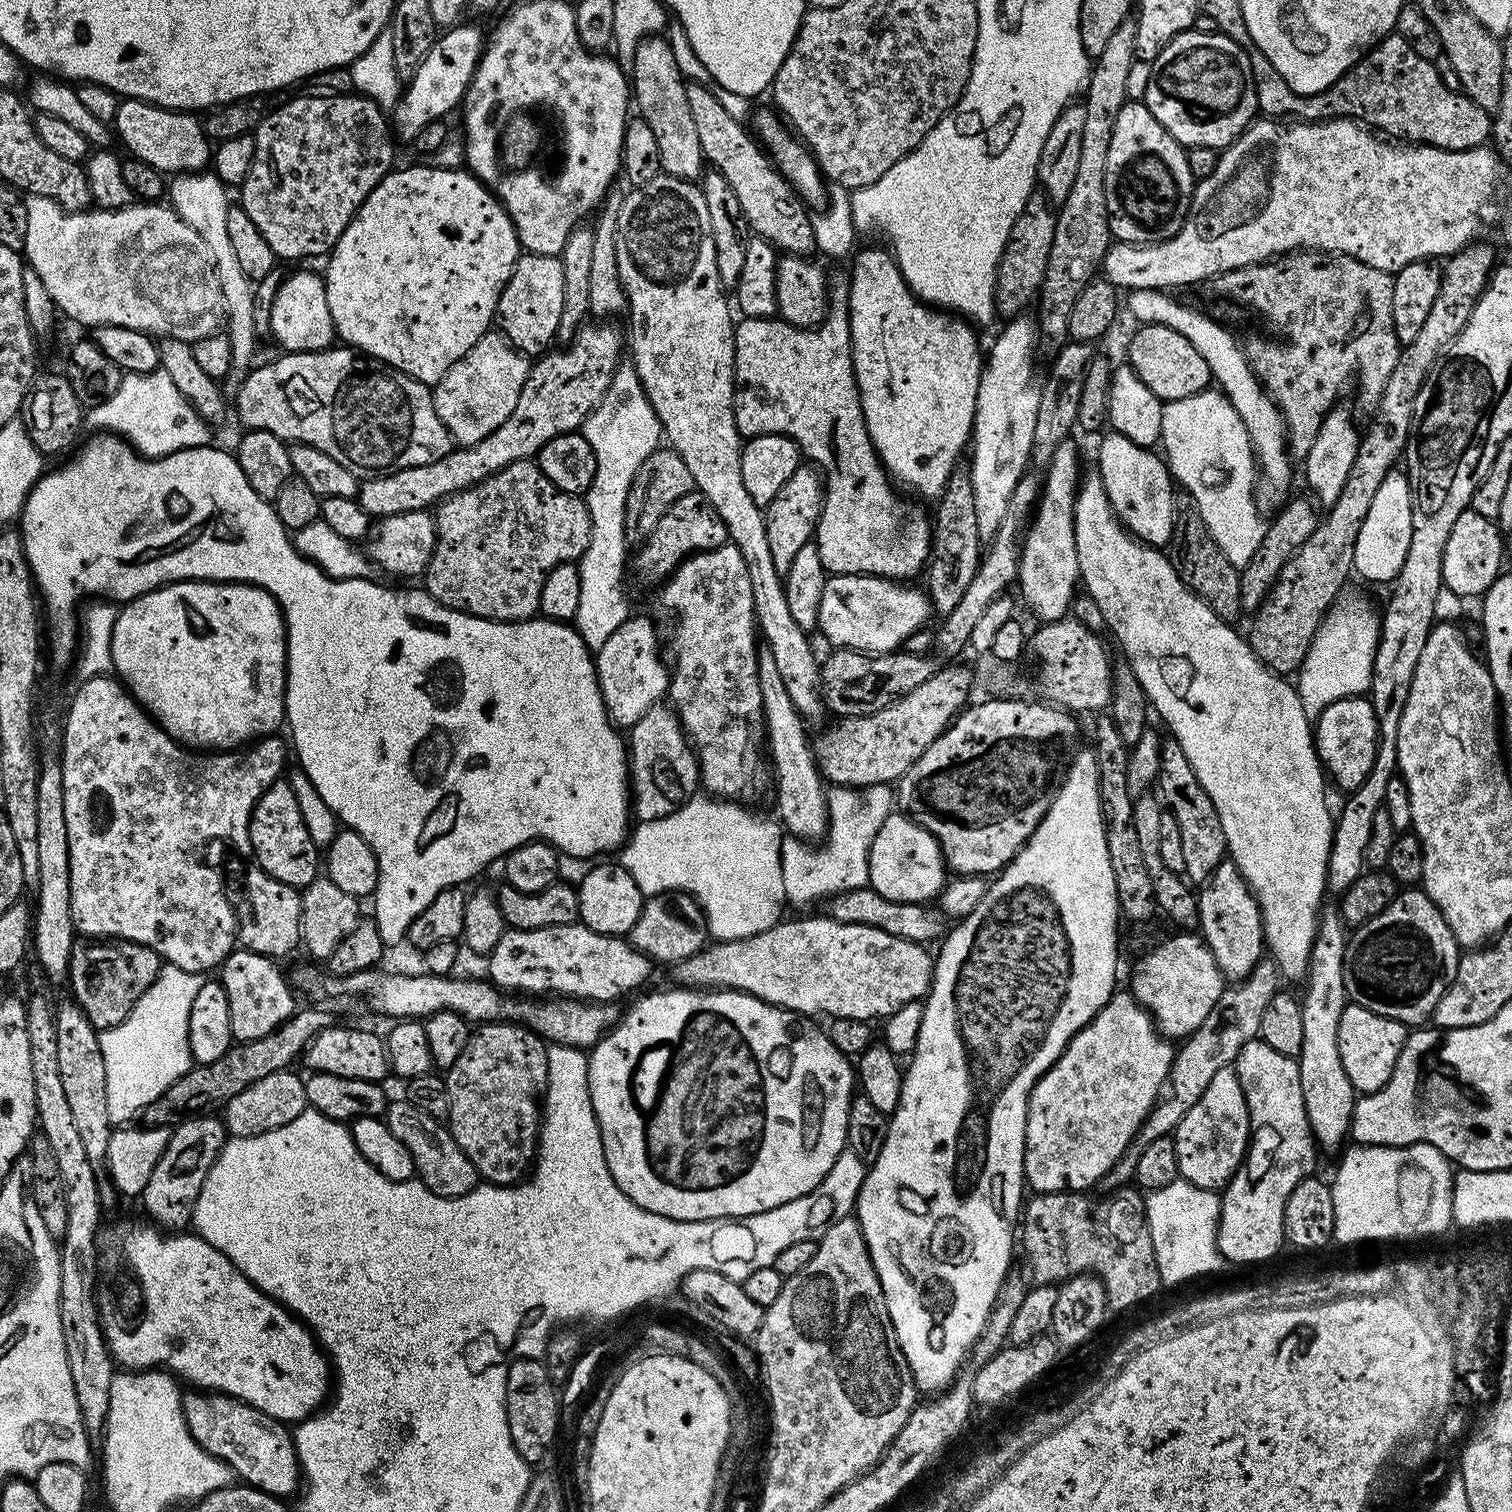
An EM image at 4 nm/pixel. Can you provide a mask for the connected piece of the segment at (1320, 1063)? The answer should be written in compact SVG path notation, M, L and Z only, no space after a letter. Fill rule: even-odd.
M1321 911L1308 959L1308 985L1302 991L1300 1001L1302 1050L1296 1060L1298 1082L1302 1082L1302 1102L1306 1106L1306 1118L1310 1122L1312 1136L1323 1151L1325 1148L1328 1152L1336 1153L1345 1147L1344 1139L1349 1139L1354 1106L1358 1099L1356 1088L1350 1078L1346 1078L1346 1070L1342 1067L1342 1054L1338 1054L1338 1022L1342 1022L1342 1010L1350 1003L1344 977L1344 959L1349 939L1349 929L1339 911Z

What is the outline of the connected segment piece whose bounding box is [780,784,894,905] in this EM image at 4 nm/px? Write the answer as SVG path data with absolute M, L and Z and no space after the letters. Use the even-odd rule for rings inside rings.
M872 784L863 791L853 790L847 786L832 786L827 789L826 799L828 831L821 852L811 843L791 834L785 835L782 842L782 886L788 895L789 905L812 904L815 900L824 902L840 892L869 887L870 846L882 822L886 822L886 818L893 815L893 789L886 784Z

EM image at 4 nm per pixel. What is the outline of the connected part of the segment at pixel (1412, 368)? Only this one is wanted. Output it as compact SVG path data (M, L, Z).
M1480 243L1467 244L1460 252L1443 261L1438 298L1434 298L1434 306L1414 342L1401 347L1398 366L1394 366L1394 374L1390 374L1390 382L1386 382L1386 390L1382 390L1372 425L1368 432L1366 428L1363 433L1354 466L1350 466L1350 474L1346 478L1346 486L1342 486L1338 502L1327 511L1325 516L1328 517L1325 520L1323 517L1317 523L1314 534L1302 542L1290 562L1286 562L1282 574L1278 574L1272 583L1267 598L1251 617L1252 629L1246 632L1246 639L1264 667L1277 674L1296 674L1303 668L1316 631L1329 608L1337 603L1336 595L1343 590L1348 575L1353 575L1358 530L1362 530L1362 522L1366 522L1366 513L1374 502L1374 494L1378 494L1378 486L1382 486L1388 473L1397 467L1396 459L1399 461L1403 457L1412 425L1412 404L1418 398L1418 390L1443 357L1448 345L1455 342L1466 326L1478 298L1488 287L1488 281L1497 267L1495 250L1488 244Z

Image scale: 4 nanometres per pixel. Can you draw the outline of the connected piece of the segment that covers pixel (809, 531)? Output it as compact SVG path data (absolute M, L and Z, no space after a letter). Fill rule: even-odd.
M802 466L790 474L786 486L778 490L778 498L763 509L764 525L766 526L766 543L770 546L770 558L774 558L774 570L784 578L798 552L816 535L816 523L820 517L820 508L824 504L826 489L822 476L815 467Z

